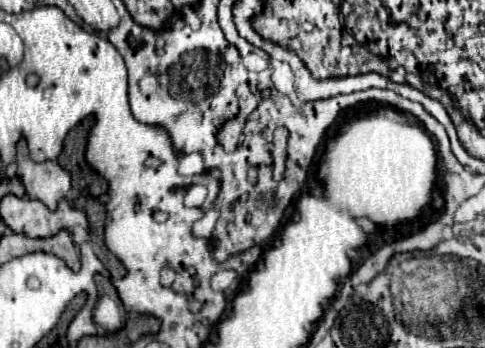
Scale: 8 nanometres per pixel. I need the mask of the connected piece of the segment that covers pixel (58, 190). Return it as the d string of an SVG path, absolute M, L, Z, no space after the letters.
M24 141L18 143L16 165L16 175L20 177L20 181L24 181L26 195L36 201L42 201L48 209L56 209L56 205L70 191L70 175L54 161L32 163Z

